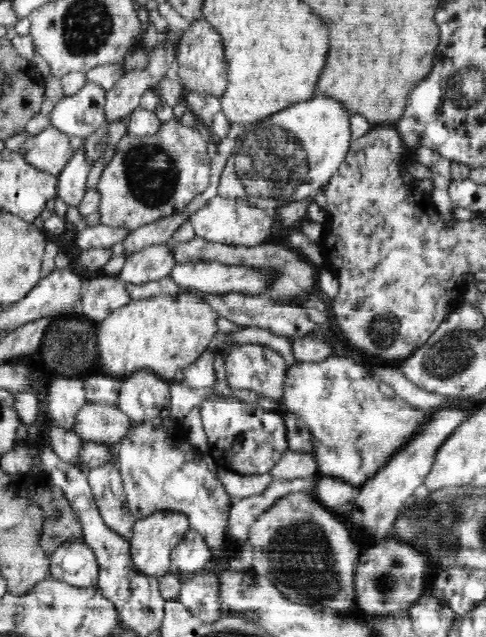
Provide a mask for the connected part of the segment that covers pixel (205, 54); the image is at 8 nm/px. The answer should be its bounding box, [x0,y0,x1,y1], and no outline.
[175,17,228,99]

